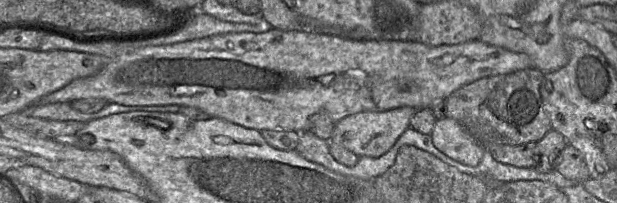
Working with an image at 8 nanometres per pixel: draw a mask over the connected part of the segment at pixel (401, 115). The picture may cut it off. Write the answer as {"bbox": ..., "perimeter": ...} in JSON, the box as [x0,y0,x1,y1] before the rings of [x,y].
{"bbox":[330,106,415,157],"perimeter":[[[404,106],[383,112],[363,111],[348,115],[335,123],[330,141],[339,144],[358,157],[380,157],[385,154],[395,144],[403,132],[409,128],[410,120],[415,112],[415,109]]]}

